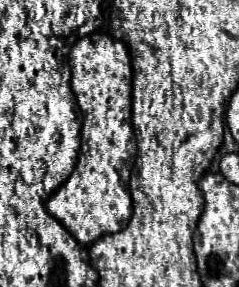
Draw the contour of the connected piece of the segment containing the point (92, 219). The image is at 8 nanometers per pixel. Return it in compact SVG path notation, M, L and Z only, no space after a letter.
M102 32L88 34L70 50L70 68L70 84L84 114L82 146L74 172L46 200L46 210L82 246L90 246L104 234L124 230L132 216L128 180L136 162L136 138L132 130L132 66L128 46Z

